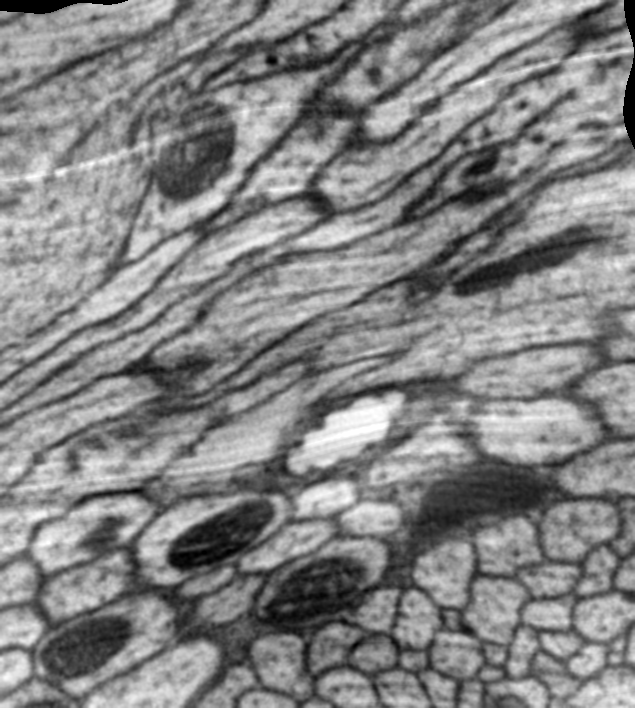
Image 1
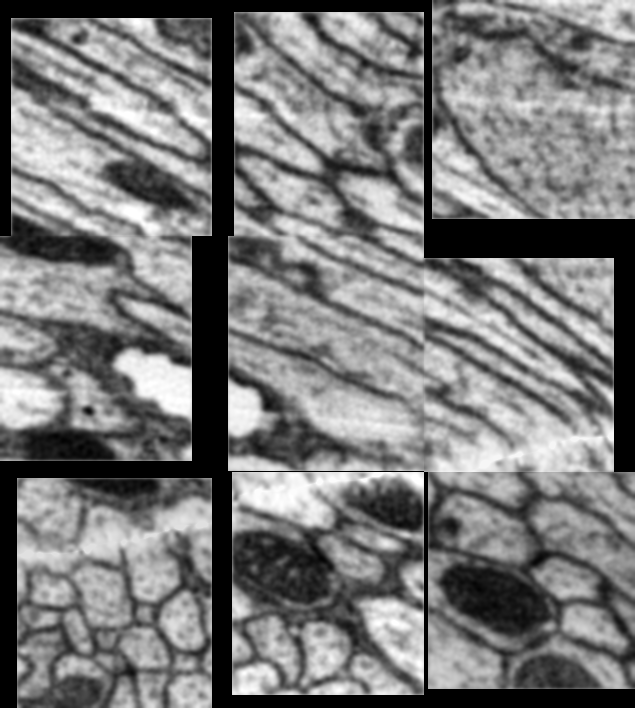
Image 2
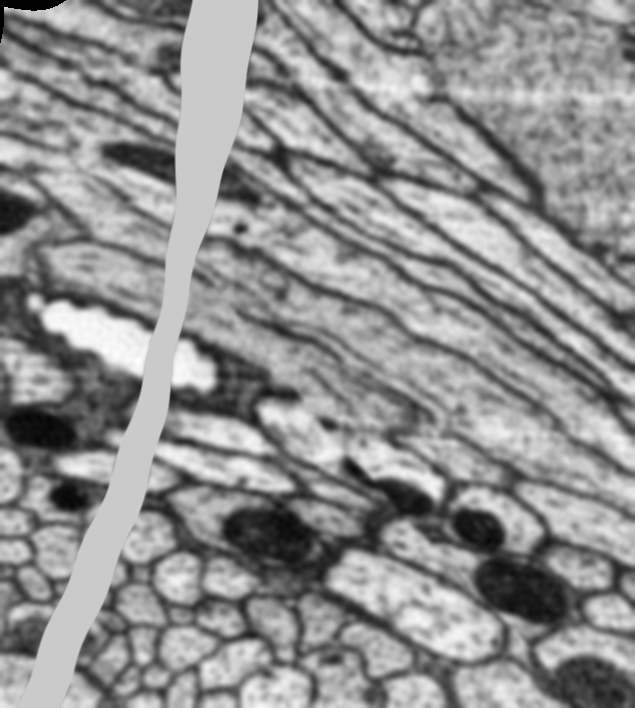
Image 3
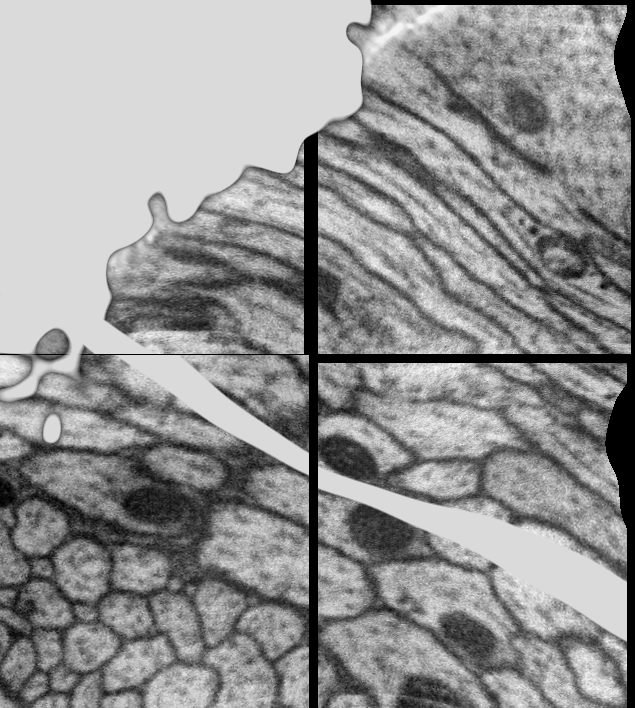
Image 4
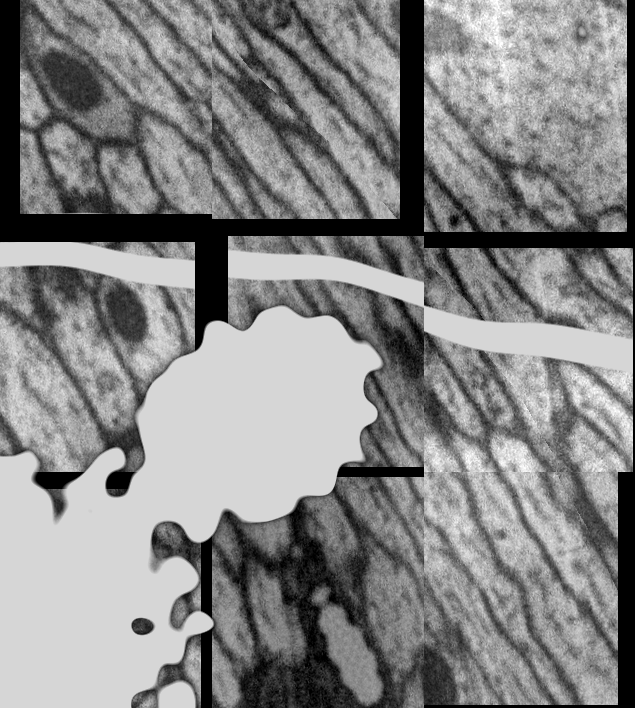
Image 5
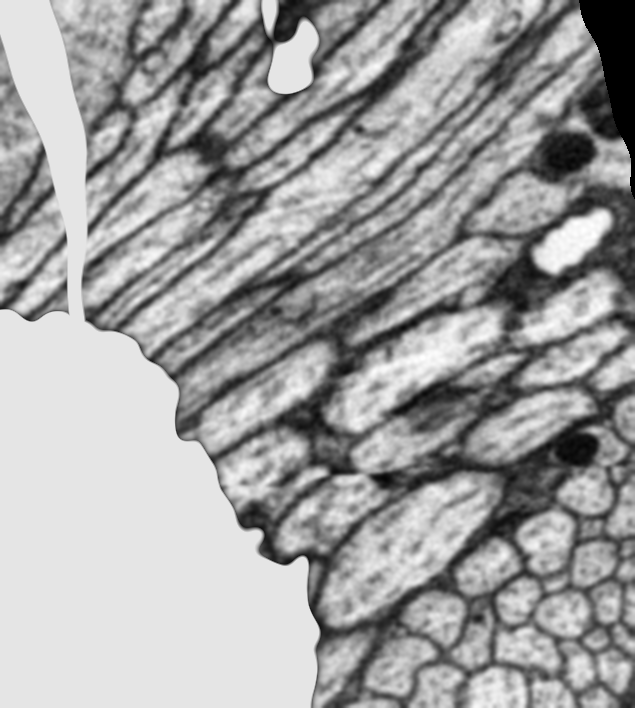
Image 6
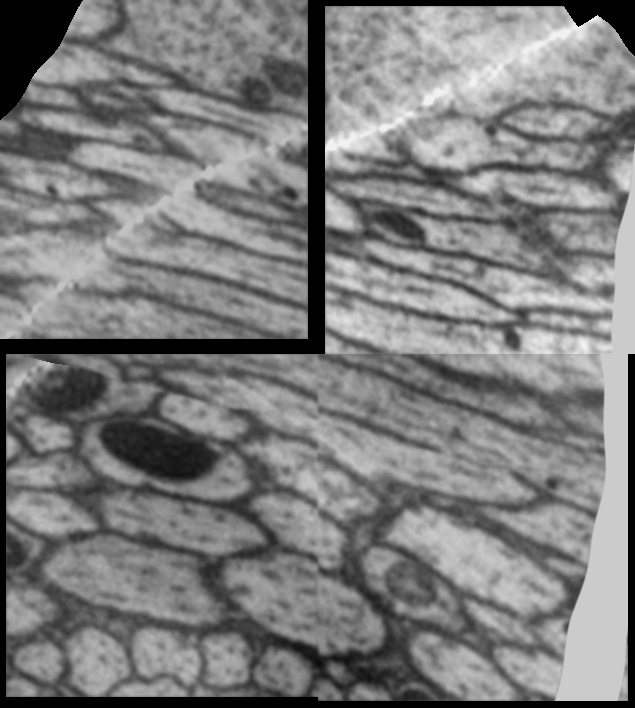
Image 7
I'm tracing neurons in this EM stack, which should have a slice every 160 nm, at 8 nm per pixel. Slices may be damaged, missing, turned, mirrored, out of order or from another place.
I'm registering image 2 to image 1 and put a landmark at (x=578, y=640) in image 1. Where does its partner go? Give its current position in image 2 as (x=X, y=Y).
(x=31, y=606)

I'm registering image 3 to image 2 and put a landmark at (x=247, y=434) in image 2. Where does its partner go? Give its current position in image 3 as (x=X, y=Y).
(x=239, y=405)

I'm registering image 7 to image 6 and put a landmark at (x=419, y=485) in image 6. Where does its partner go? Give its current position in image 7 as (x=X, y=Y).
(x=320, y=576)

